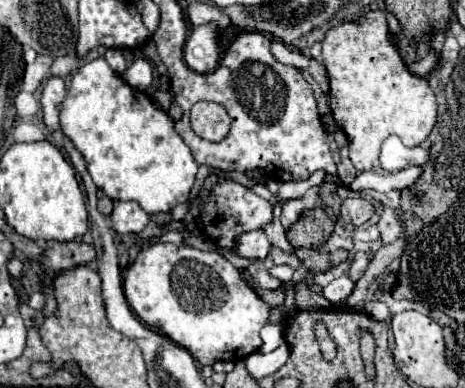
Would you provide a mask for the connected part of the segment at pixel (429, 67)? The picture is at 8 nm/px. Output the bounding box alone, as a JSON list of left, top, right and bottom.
[408,49,440,77]

